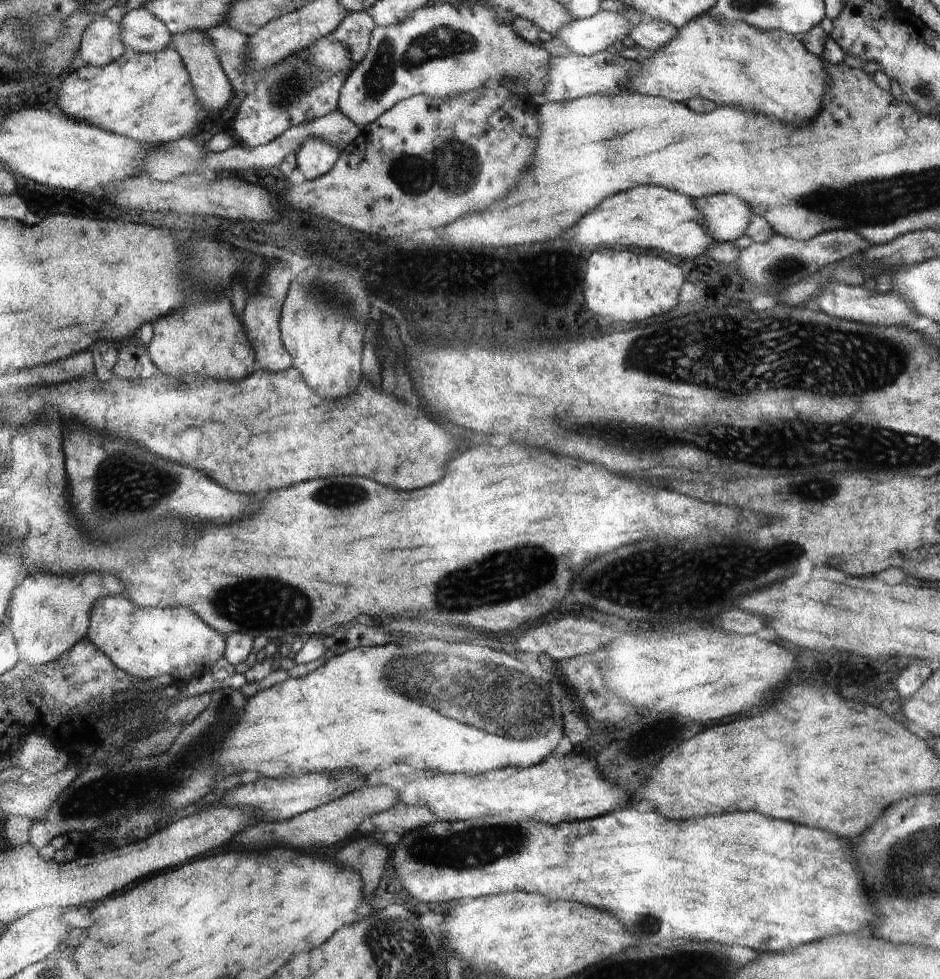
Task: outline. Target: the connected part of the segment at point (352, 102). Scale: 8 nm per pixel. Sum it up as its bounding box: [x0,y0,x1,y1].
[338,2,550,127]

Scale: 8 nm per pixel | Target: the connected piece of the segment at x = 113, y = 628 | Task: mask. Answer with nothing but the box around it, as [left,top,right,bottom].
[89,598,226,682]

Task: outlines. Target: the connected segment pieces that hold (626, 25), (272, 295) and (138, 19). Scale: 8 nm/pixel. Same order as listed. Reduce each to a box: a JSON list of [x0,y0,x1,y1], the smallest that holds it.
[[553,8,640,56],[244,262,294,372],[122,7,175,53]]

